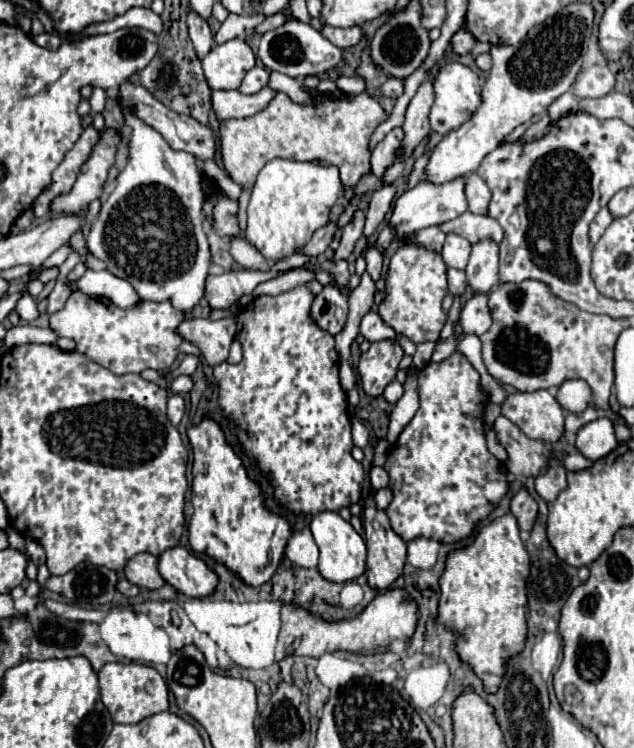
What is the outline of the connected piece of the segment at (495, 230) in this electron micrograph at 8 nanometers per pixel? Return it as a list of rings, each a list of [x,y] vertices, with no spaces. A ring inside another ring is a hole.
[[[464,212],[456,220],[440,224],[440,230],[446,232],[446,234],[456,232],[462,238],[466,238],[470,244],[476,244],[482,238],[492,238],[498,244],[502,240],[502,228],[498,226],[498,222],[494,218],[478,216],[478,214],[472,214],[472,212]]]

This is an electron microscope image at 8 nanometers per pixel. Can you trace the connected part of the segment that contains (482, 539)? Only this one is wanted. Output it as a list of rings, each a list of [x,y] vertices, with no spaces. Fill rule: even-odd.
[[[504,514],[502,518],[496,518],[496,520],[490,522],[488,526],[480,528],[480,532],[476,534],[476,538],[474,538],[474,542],[472,542],[470,546],[458,548],[458,550],[454,550],[454,552],[448,554],[446,570],[444,570],[444,574],[442,574],[442,578],[440,578],[440,592],[442,592],[442,596],[440,596],[438,620],[440,620],[444,626],[448,626],[450,630],[460,632],[460,640],[458,640],[456,652],[460,654],[460,658],[462,658],[464,662],[468,662],[468,664],[474,668],[476,676],[482,678],[482,682],[484,682],[484,686],[486,686],[488,692],[496,692],[496,688],[498,688],[498,684],[500,684],[500,680],[502,680],[502,676],[504,676],[504,662],[506,662],[512,654],[518,654],[518,652],[522,650],[522,646],[524,646],[524,640],[526,640],[526,578],[528,578],[528,572],[530,572],[530,558],[528,558],[528,552],[526,552],[524,542],[520,540],[518,522],[516,522],[516,518],[514,518],[512,514]]]

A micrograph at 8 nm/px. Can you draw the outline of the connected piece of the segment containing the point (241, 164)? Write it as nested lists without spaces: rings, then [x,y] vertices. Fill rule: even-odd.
[[[276,92],[272,102],[254,116],[220,122],[220,146],[224,168],[242,188],[252,188],[258,172],[274,158],[334,164],[340,168],[344,186],[356,186],[358,178],[370,172],[368,140],[380,122],[386,120],[382,106],[368,94],[332,98],[320,96],[314,106],[294,104],[286,94]]]

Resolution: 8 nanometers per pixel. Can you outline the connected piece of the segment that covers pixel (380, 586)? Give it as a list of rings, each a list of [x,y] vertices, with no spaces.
[[[370,492],[364,500],[364,518],[362,520],[364,520],[364,536],[366,536],[366,546],[368,546],[368,558],[366,558],[368,584],[376,590],[386,590],[392,586],[392,582],[402,572],[402,566],[406,562],[406,542],[392,530],[384,510],[376,508],[374,492]]]

